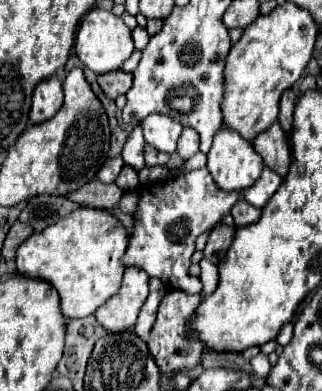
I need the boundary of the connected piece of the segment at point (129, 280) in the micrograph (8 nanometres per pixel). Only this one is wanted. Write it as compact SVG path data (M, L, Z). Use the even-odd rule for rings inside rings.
M127 267L119 293L95 311L99 325L113 333L131 329L147 299L147 293L149 275L139 267Z

